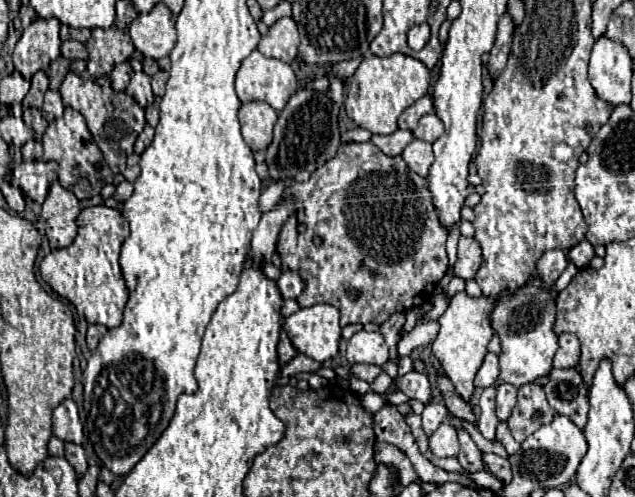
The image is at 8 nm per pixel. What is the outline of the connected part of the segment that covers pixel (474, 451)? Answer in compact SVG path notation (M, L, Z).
M459 430L459 444L461 444L461 452L457 456L459 464L463 466L465 472L479 472L483 470L483 460L481 460L481 450L475 446L475 442L471 440L469 432Z

